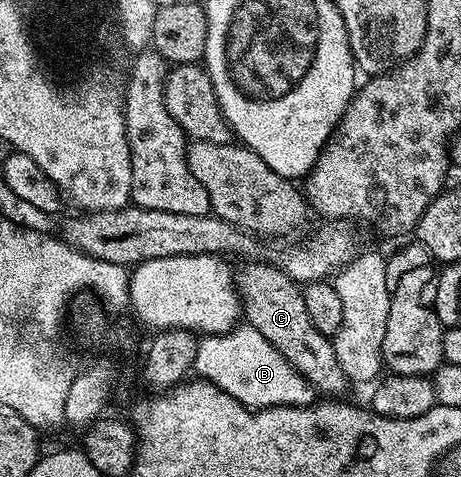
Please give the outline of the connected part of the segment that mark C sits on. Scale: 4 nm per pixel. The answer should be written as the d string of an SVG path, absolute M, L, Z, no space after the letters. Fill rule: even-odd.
M246 265L243 267L242 270L240 271L237 270L236 288L238 291L238 300L240 302L240 309L241 309L241 312L244 314L245 324L250 325L252 328L255 328L256 331L260 331L260 334L264 335L264 337L268 339L270 343L272 343L272 347L276 347L276 349L280 351L280 353L284 355L284 357L288 359L288 361L292 363L292 365L296 367L297 370L301 371L302 376L307 379L307 382L313 388L314 386L318 387L320 390L326 392L326 393L323 393L326 395L343 394L340 392L342 392L345 389L345 387L346 388L348 387L348 382L346 380L346 376L342 371L340 371L340 367L336 363L333 342L331 341L331 338L326 337L320 331L316 331L316 327L314 326L314 324L312 323L312 319L308 315L308 309L304 307L304 301L302 299L302 289L300 288L299 282L294 281L293 278L291 278L289 274L286 273L285 268L278 266L278 269L277 269L277 267L274 265Z

